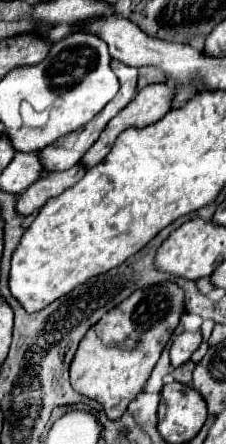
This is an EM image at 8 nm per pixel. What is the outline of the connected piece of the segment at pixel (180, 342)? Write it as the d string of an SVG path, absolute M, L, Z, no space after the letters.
M185 330L183 334L175 336L175 340L171 344L171 366L177 368L177 366L185 364L191 358L191 354L199 348L199 344L201 344L201 332L199 330L195 330L195 332Z

